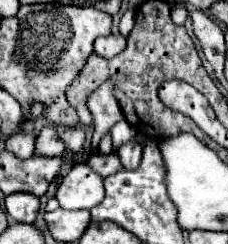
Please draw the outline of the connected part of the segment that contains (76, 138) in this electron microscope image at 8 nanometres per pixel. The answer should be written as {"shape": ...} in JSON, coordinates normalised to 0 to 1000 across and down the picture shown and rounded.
{"shape":[[[338,520],[338,529],[285,529],[285,537],[268,537],[268,570],[294,586],[303,611],[320,611],[338,627],[338,619],[364,611],[373,545],[364,545],[355,520]]]}

